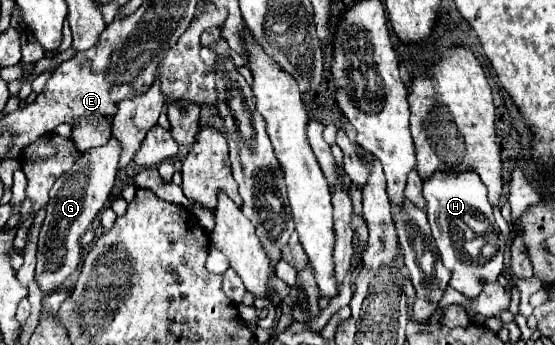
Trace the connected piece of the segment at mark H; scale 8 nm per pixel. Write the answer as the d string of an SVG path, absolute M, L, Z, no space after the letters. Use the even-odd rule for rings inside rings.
M438 172L424 182L422 192L440 260L452 272L450 286L472 300L482 292L486 282L496 282L502 272L502 250L480 250L486 244L500 246L500 230L496 228L486 188L476 172Z

